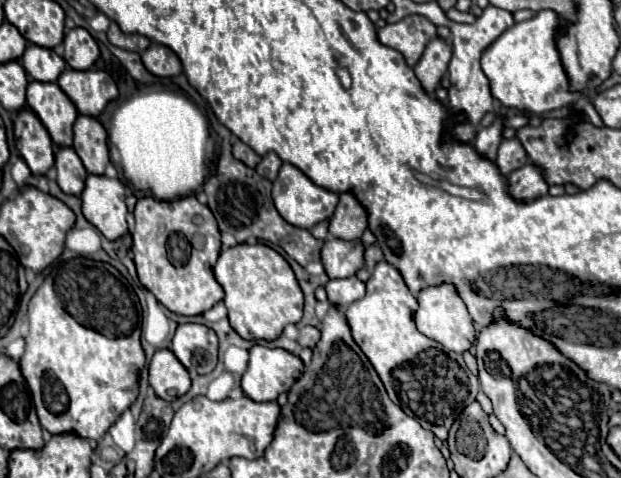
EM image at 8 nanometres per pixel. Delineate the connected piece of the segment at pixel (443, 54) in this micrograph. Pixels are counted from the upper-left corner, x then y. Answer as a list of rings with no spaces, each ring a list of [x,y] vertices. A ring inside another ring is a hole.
[[[435,36],[427,44],[421,60],[415,66],[415,74],[429,94],[433,94],[441,76],[447,72],[449,60],[451,60],[451,44],[447,44],[443,38]]]

